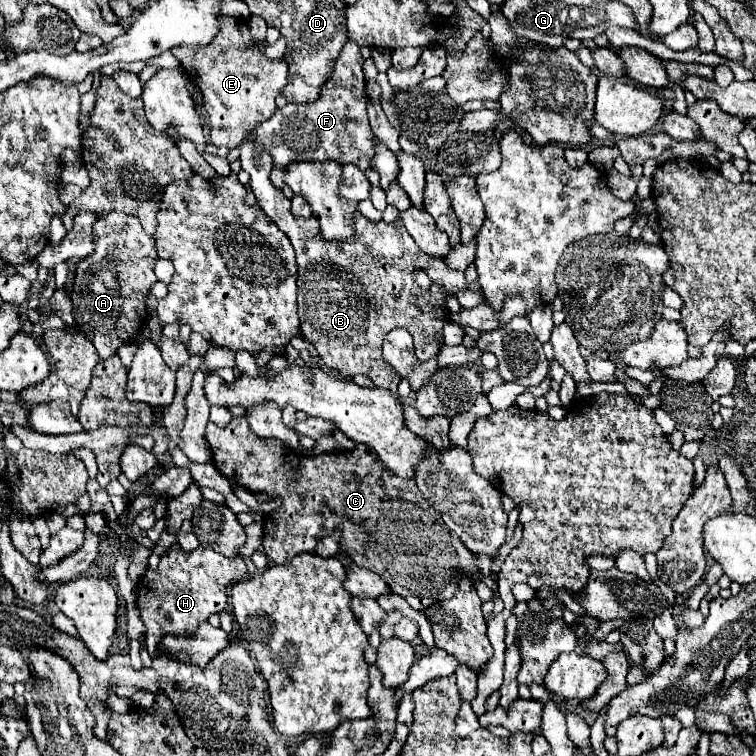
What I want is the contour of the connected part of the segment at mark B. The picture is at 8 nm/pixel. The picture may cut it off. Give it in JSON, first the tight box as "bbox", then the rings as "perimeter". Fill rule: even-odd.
{"bbox":[239,141,481,395],"perimeter":[[[245,141],[239,147],[239,161],[251,175],[251,191],[257,197],[259,207],[289,235],[291,245],[295,247],[299,265],[297,309],[301,333],[315,345],[319,357],[329,369],[349,379],[355,375],[367,375],[377,387],[385,387],[397,395],[397,383],[401,377],[381,357],[385,335],[395,327],[405,327],[413,335],[417,359],[427,361],[435,357],[443,345],[443,325],[449,321],[449,309],[445,305],[441,285],[445,285],[449,293],[459,289],[481,293],[481,285],[477,281],[469,283],[463,271],[449,269],[443,259],[417,249],[417,243],[409,237],[401,221],[373,223],[357,211],[353,215],[353,249],[347,245],[349,241],[325,243],[317,219],[295,219],[291,213],[291,201],[269,181],[273,159],[259,153],[253,143]],[[417,269],[429,275],[429,289],[421,289],[413,279]]]}

